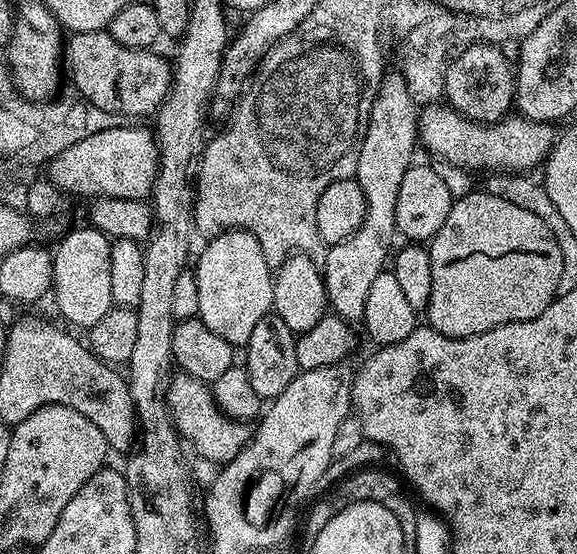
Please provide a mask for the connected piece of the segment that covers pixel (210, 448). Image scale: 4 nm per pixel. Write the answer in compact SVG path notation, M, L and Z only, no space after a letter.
M181 373L175 374L167 382L165 396L166 408L170 411L170 420L174 422L174 430L189 446L191 443L204 458L211 459L215 465L234 459L246 446L252 434L251 428L245 422L229 419L216 405L213 390L196 377Z

